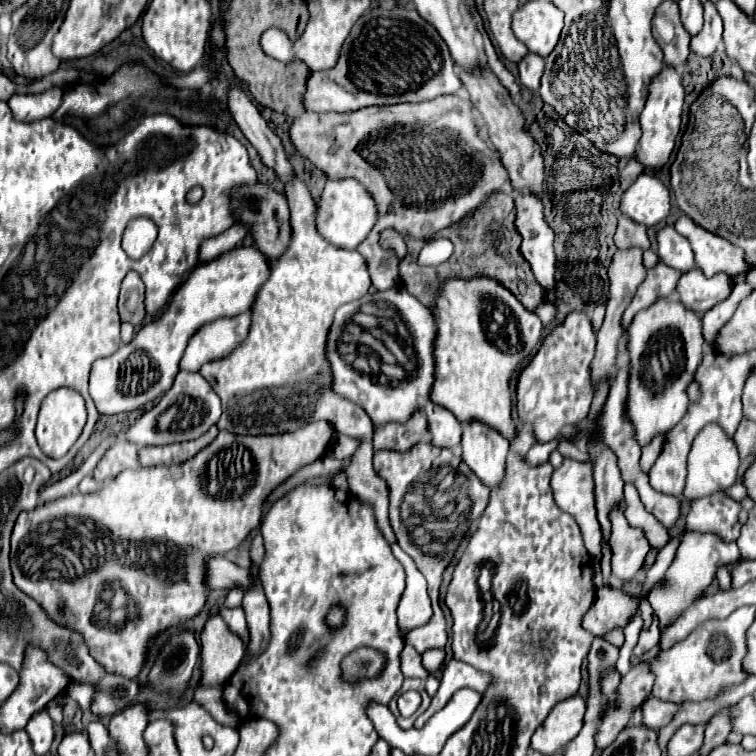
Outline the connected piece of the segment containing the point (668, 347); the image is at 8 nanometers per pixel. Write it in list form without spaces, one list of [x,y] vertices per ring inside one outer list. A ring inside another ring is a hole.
[[[655,300],[651,306],[639,310],[627,326],[631,370],[625,410],[639,446],[647,446],[657,434],[669,432],[685,416],[689,408],[687,386],[693,382],[703,360],[703,344],[701,318],[683,308],[679,300]]]

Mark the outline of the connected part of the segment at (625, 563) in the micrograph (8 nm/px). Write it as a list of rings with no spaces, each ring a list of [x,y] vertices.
[[[615,506],[609,512],[611,538],[609,546],[613,550],[613,576],[633,578],[643,564],[643,556],[651,550],[641,528],[629,526],[623,516],[623,506]]]

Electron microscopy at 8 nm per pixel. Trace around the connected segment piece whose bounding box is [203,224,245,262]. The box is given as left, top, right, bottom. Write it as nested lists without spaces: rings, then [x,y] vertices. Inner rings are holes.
[[[235,224],[227,232],[215,236],[211,240],[205,240],[203,242],[203,262],[213,260],[213,258],[221,256],[223,252],[235,248],[243,238],[245,238],[245,226],[243,224]]]

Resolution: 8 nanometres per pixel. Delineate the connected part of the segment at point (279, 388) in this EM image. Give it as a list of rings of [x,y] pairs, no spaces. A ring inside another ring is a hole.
[[[295,180],[291,188],[285,188],[285,196],[291,208],[291,228],[293,240],[291,248],[279,258],[271,260],[271,280],[259,290],[253,310],[253,324],[247,340],[231,356],[223,360],[209,362],[201,368],[203,378],[221,398],[223,414],[217,422],[219,430],[229,430],[233,434],[283,434],[311,420],[329,422],[339,434],[351,438],[371,438],[371,420],[361,406],[351,400],[337,396],[333,392],[333,374],[327,360],[327,336],[333,324],[333,314],[339,306],[363,298],[371,286],[367,262],[359,252],[349,252],[329,244],[315,226],[317,206],[301,180]]]

